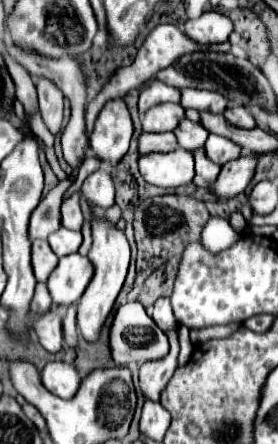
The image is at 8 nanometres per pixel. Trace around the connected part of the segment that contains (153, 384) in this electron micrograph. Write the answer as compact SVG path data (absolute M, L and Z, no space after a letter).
M169 332L171 350L163 360L147 362L139 370L139 386L147 400L159 400L165 384L171 380L175 368L177 368L177 354L179 354L179 342L177 332Z

